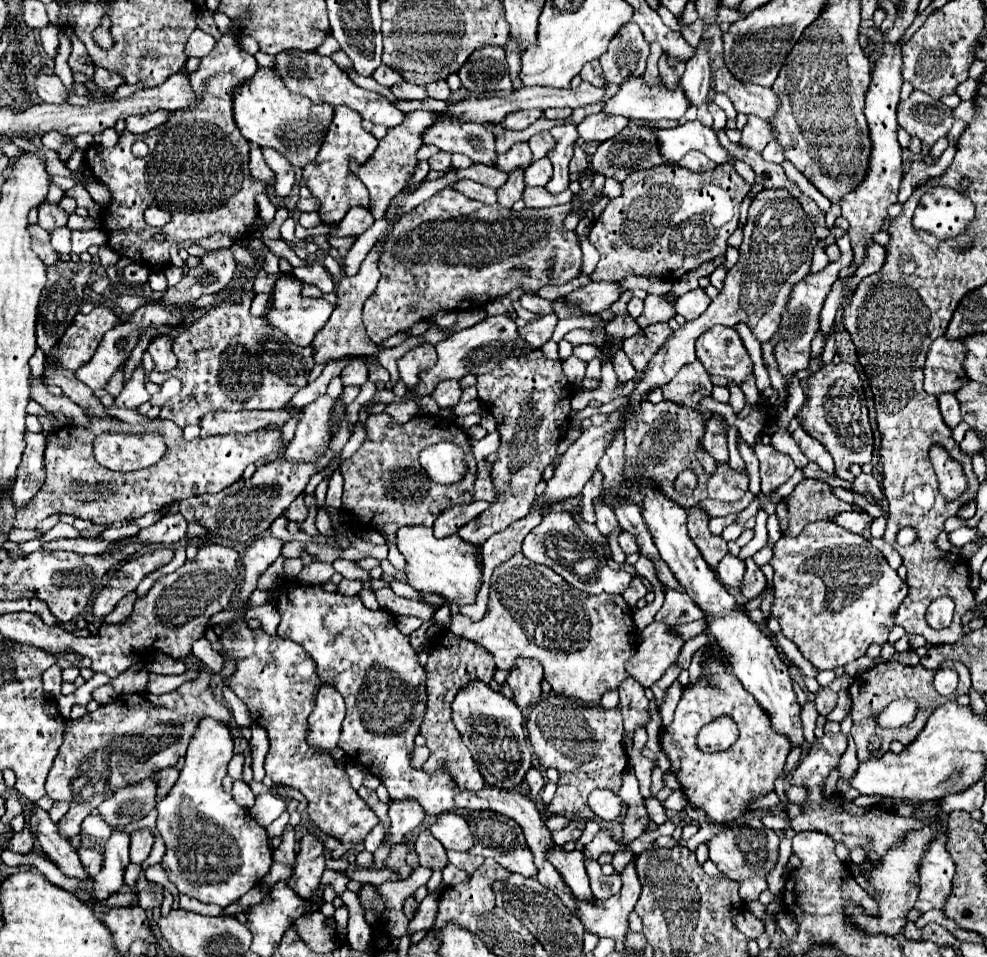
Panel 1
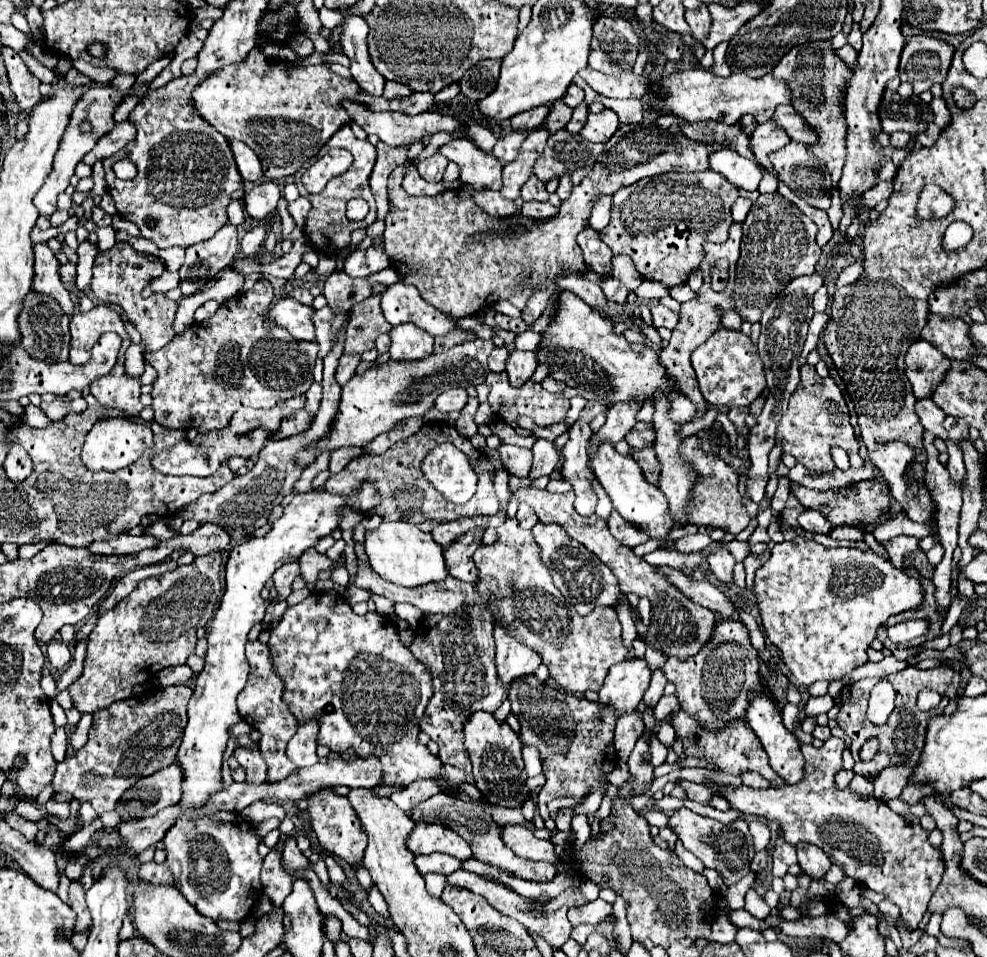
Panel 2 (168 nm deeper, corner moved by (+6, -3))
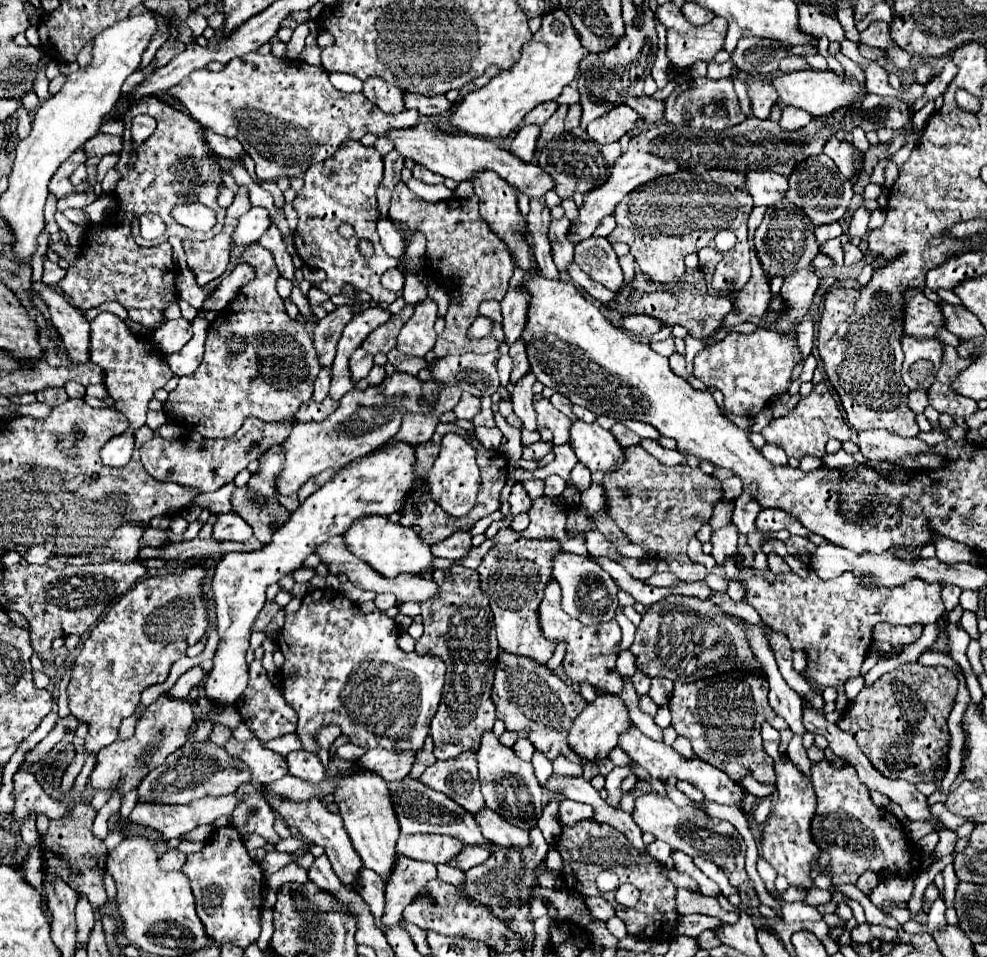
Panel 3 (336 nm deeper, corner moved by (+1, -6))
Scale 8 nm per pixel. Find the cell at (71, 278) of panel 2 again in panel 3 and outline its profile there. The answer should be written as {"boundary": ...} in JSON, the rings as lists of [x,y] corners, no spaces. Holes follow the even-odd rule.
{"boundary":[[[46,256],[44,257],[42,281],[45,284],[49,284],[49,286],[57,285],[65,274],[65,270],[60,268],[57,263],[51,262]]]}

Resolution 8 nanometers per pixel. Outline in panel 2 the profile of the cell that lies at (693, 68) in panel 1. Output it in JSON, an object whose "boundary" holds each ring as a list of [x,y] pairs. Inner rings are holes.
{"boundary":[[[700,5],[698,9],[686,9],[684,17],[686,17],[686,23],[692,29],[692,37],[694,39],[702,39],[702,37],[708,35],[712,19],[710,19],[710,13],[708,13],[706,5]]]}

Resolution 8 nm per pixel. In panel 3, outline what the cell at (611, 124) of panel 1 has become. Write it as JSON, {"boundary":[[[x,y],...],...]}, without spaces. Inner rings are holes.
{"boundary":[[[619,104],[615,108],[611,108],[607,114],[593,120],[587,126],[587,134],[591,136],[591,140],[595,140],[599,144],[611,144],[633,128],[637,116],[639,114],[633,108]]]}

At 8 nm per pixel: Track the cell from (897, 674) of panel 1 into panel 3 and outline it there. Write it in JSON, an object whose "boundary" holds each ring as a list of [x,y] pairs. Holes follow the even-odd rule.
{"boundary":[[[917,662],[907,664],[899,670],[883,674],[871,686],[863,688],[855,700],[849,702],[847,710],[839,720],[839,728],[851,734],[859,748],[867,754],[871,764],[887,778],[903,778],[911,784],[917,782],[933,782],[937,780],[943,770],[947,770],[947,718],[955,704],[957,694],[957,678],[945,666],[919,666]]]}

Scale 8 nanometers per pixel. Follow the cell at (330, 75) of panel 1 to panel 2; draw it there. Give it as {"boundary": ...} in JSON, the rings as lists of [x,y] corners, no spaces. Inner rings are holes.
{"boundary":[[[342,103],[342,107],[350,113],[350,117],[370,135],[378,135],[380,141],[384,141],[386,145],[390,147],[408,147],[412,143],[420,143],[424,137],[428,135],[434,135],[434,133],[440,133],[440,131],[446,131],[450,133],[454,139],[458,137],[466,137],[464,133],[464,125],[460,125],[454,117],[450,115],[442,115],[442,113],[432,113],[432,111],[426,111],[426,113],[418,113],[414,117],[410,115],[402,115],[402,113],[392,113],[392,111],[386,111],[386,113],[374,113],[370,111],[368,107],[360,105],[360,103]]]}

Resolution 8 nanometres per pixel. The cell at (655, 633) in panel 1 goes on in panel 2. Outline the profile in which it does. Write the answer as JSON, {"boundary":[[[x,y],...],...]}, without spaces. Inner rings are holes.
{"boundary":[[[630,659],[614,665],[604,679],[602,689],[598,691],[600,705],[612,707],[616,717],[622,717],[634,711],[648,689],[650,683],[650,669],[646,667],[644,659]]]}

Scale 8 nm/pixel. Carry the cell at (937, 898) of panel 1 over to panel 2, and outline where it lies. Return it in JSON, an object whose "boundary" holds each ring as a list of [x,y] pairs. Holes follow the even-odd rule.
{"boundary":[[[830,737],[828,741],[824,741],[822,747],[802,745],[802,755],[806,761],[804,779],[796,785],[782,785],[778,789],[752,789],[752,787],[740,785],[740,787],[724,787],[722,791],[718,791],[718,785],[714,781],[704,781],[704,785],[712,793],[724,797],[732,809],[766,817],[768,821],[776,821],[782,827],[782,835],[788,843],[796,845],[804,841],[804,843],[814,843],[822,847],[828,859],[834,865],[838,865],[848,877],[856,879],[864,887],[876,893],[882,893],[886,895],[886,899],[894,901],[900,907],[900,916],[907,929],[916,930],[927,912],[930,895],[938,889],[938,883],[944,873],[944,861],[940,861],[940,851],[928,843],[928,831],[924,831],[920,825],[912,825],[904,821],[884,801],[878,801],[874,797],[862,799],[850,793],[848,789],[836,787],[834,775],[842,769],[842,751],[844,751],[844,741],[838,737]]]}

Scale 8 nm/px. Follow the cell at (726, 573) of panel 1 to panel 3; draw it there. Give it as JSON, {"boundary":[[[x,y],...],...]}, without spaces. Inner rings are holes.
{"boundary":[[[729,524],[727,528],[721,530],[713,530],[713,552],[711,556],[717,560],[717,564],[725,564],[725,560],[729,556],[737,554],[737,528],[735,524]]]}

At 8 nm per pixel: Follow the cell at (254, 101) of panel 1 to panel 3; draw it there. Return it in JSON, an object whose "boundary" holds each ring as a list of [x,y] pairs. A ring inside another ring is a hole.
{"boundary":[[[257,52],[233,58],[221,72],[209,72],[207,68],[195,70],[181,84],[173,86],[171,94],[179,98],[187,114],[201,122],[205,128],[227,138],[237,138],[243,144],[245,152],[255,160],[257,178],[273,182],[279,178],[301,178],[309,166],[329,158],[347,140],[361,140],[361,136],[367,132],[383,136],[391,128],[411,128],[419,120],[417,110],[387,114],[383,110],[377,110],[377,106],[367,100],[363,92],[345,94],[333,88],[323,66],[311,66],[307,62],[291,58],[277,58],[273,54],[261,56]]]}

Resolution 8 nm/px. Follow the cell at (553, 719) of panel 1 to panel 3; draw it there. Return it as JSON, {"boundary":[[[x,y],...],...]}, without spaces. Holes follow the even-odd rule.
{"boundary":[[[501,652],[499,670],[495,672],[493,702],[497,704],[497,718],[503,718],[507,730],[521,730],[521,714],[525,716],[525,728],[529,730],[527,738],[541,754],[545,754],[547,760],[553,762],[555,758],[565,756],[581,766],[587,764],[587,760],[567,742],[567,734],[587,702],[573,686],[565,684],[547,666],[539,666],[537,662],[531,662],[531,658],[515,658],[513,654]]]}

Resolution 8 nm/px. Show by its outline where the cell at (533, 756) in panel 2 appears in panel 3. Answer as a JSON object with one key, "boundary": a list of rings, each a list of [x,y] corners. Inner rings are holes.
{"boundary":[[[519,738],[519,742],[515,742],[515,752],[525,760],[525,762],[531,762],[533,754],[535,754],[535,746],[527,740],[527,738]]]}

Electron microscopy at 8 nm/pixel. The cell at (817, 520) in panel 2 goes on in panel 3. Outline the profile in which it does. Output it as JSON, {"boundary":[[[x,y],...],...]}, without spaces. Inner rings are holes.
{"boundary":[[[779,508],[761,510],[755,524],[757,524],[757,530],[763,530],[763,532],[777,532],[777,530],[787,528],[791,534],[797,534],[797,536],[807,538],[811,534],[799,520],[795,520],[789,514],[783,514],[783,510],[779,510]]]}

